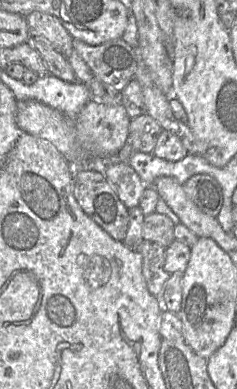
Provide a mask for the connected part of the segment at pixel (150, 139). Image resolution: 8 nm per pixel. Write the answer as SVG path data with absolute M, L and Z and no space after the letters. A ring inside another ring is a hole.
M145 113L130 120L130 143L134 152L153 153L156 142L163 128L149 114Z

